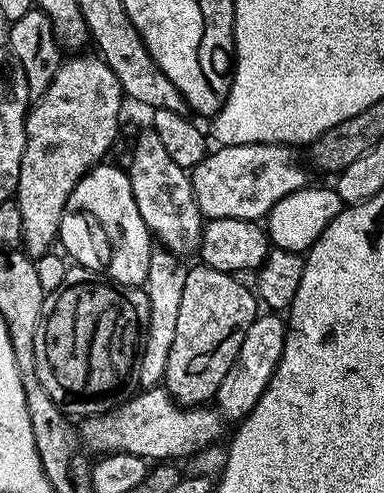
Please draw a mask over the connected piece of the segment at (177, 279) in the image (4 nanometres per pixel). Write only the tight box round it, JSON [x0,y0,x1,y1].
[139,248,189,388]

